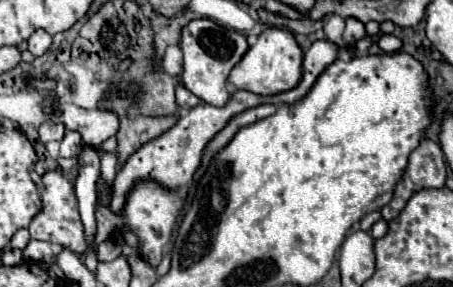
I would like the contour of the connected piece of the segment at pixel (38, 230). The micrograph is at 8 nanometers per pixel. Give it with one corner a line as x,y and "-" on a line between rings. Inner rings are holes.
49,171
43,175
43,191
41,191
41,199
43,199
43,211
33,219
33,223
29,225
29,233
33,239
39,241
49,241
57,247
69,249
73,253
85,255
87,253
87,243
85,243
85,235
83,235
83,225
79,219
79,211
77,211
77,197
73,195
73,181
65,171

